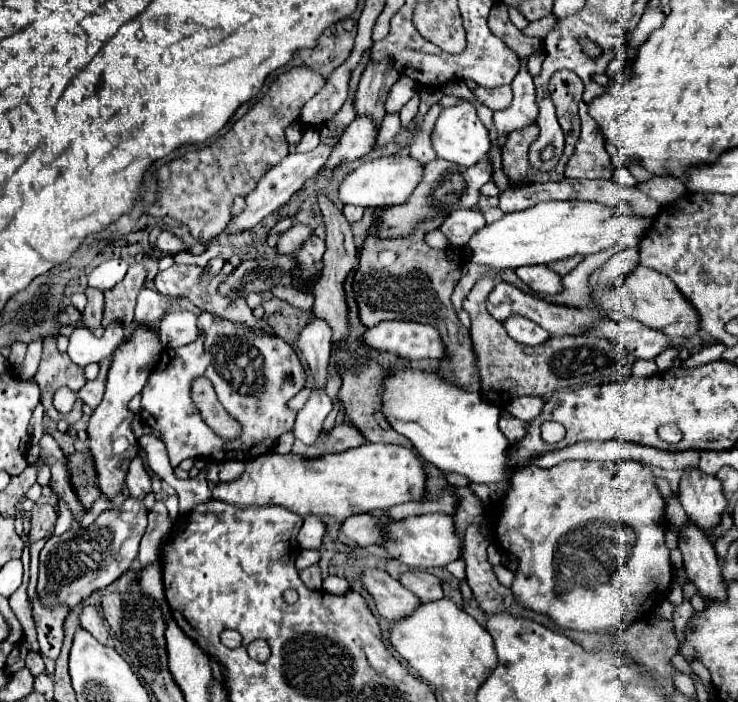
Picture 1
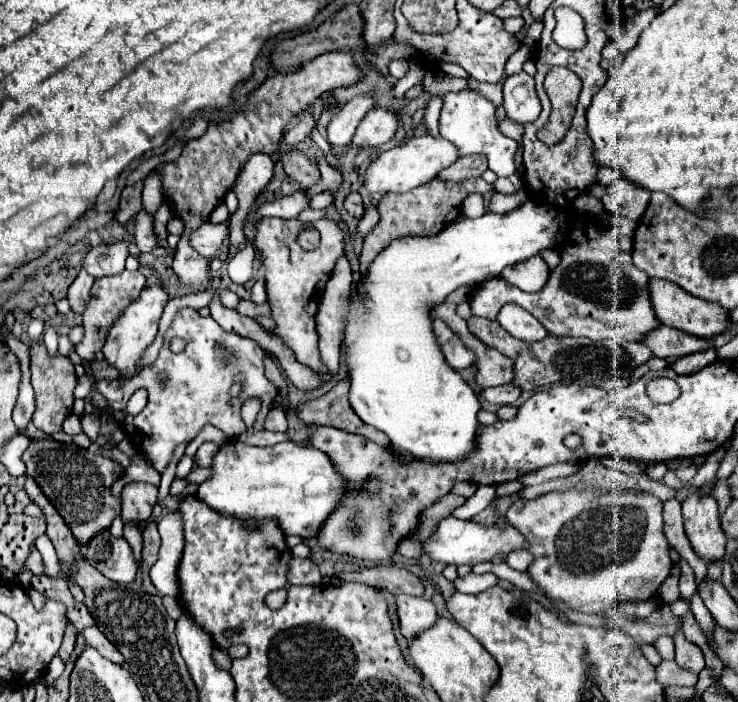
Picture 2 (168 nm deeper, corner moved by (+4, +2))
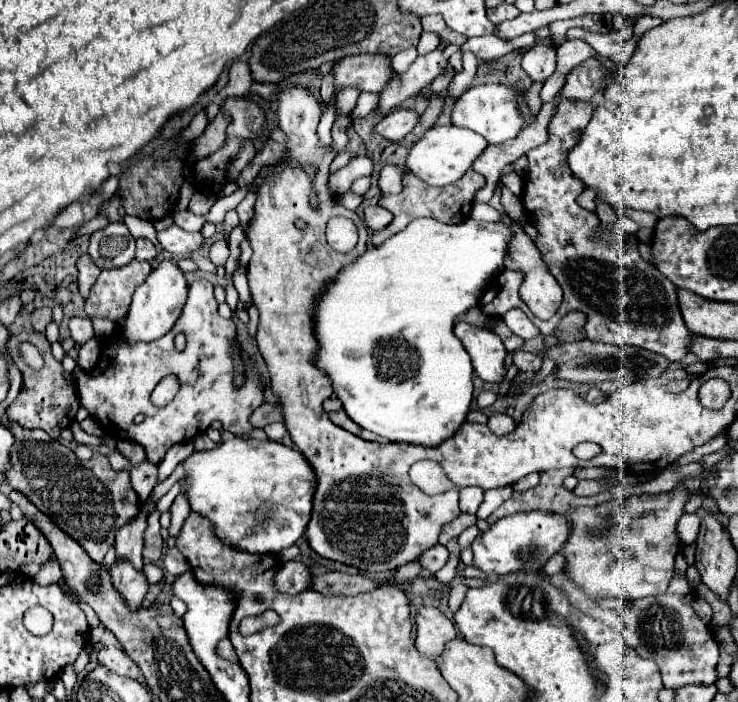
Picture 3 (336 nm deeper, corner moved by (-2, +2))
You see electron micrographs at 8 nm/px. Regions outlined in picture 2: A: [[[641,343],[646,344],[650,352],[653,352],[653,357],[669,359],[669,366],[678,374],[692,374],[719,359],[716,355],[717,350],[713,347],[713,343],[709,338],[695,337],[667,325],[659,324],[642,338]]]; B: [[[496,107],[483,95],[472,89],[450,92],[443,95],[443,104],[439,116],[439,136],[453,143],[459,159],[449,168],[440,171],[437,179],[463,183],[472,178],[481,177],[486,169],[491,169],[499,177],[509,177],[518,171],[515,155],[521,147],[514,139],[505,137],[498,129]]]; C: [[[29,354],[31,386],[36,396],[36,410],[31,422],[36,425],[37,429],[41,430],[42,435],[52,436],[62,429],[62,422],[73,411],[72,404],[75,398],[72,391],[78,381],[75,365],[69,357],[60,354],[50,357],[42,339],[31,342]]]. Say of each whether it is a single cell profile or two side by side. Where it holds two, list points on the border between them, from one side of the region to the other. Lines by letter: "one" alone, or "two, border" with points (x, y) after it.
A: two, border (712, 347), (709, 346), (669, 359)
B: two, border (459, 158), (469, 154), (481, 153), (488, 162), (489, 167)
C: one

